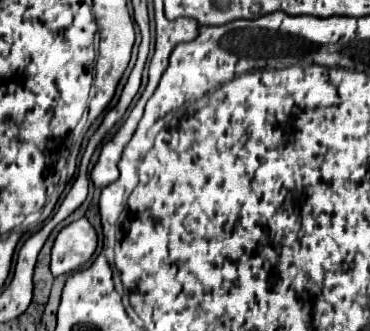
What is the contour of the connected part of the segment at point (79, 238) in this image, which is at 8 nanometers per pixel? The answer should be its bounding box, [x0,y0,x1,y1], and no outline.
[51,218,97,276]

